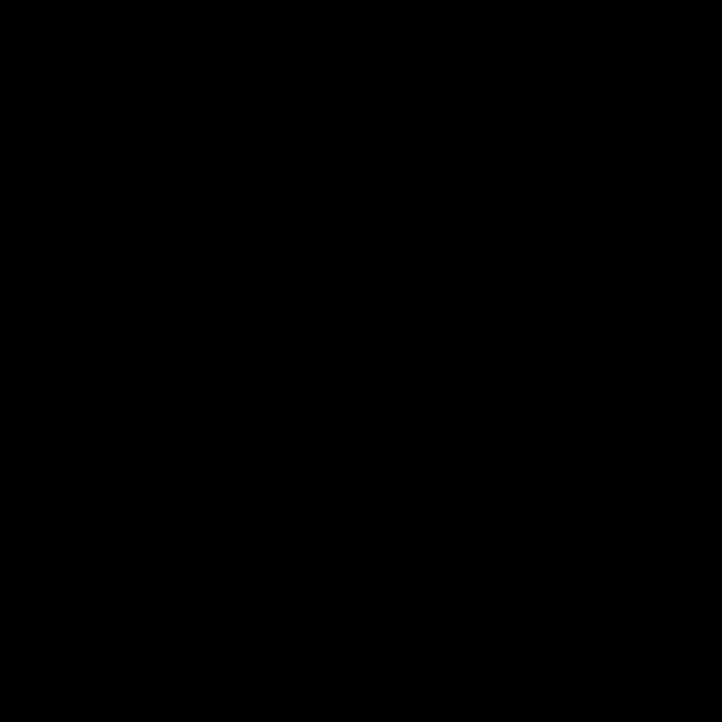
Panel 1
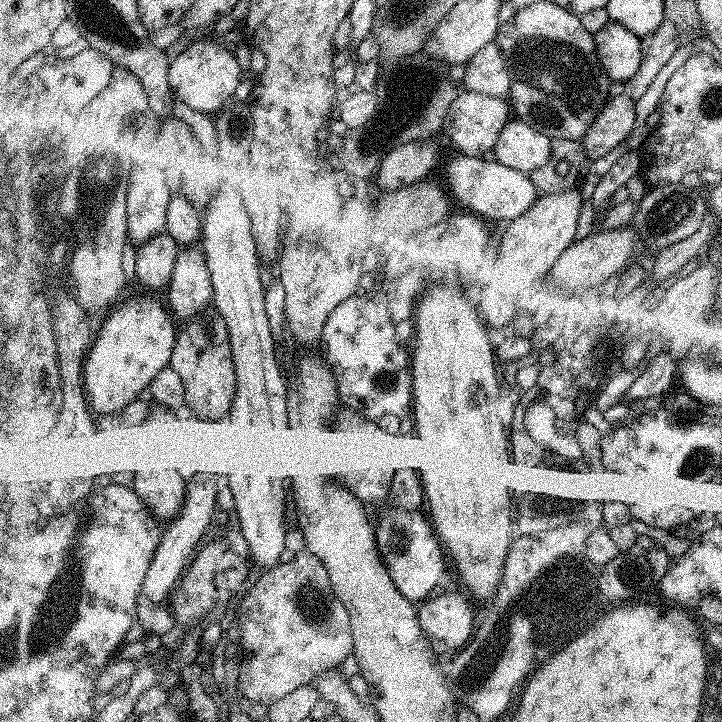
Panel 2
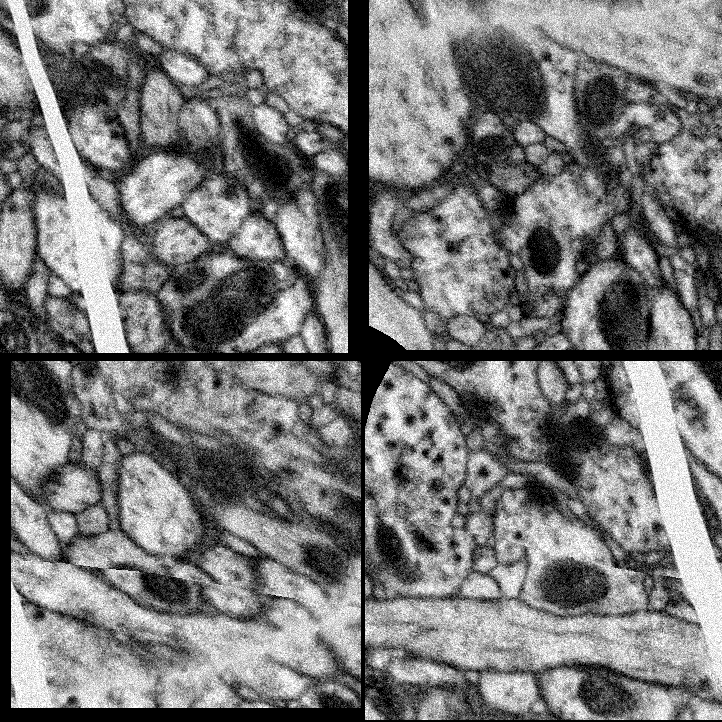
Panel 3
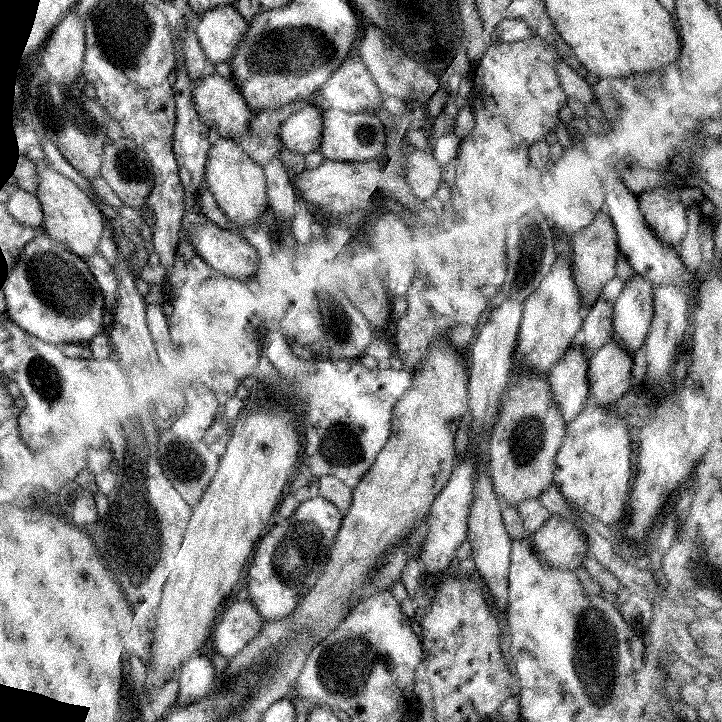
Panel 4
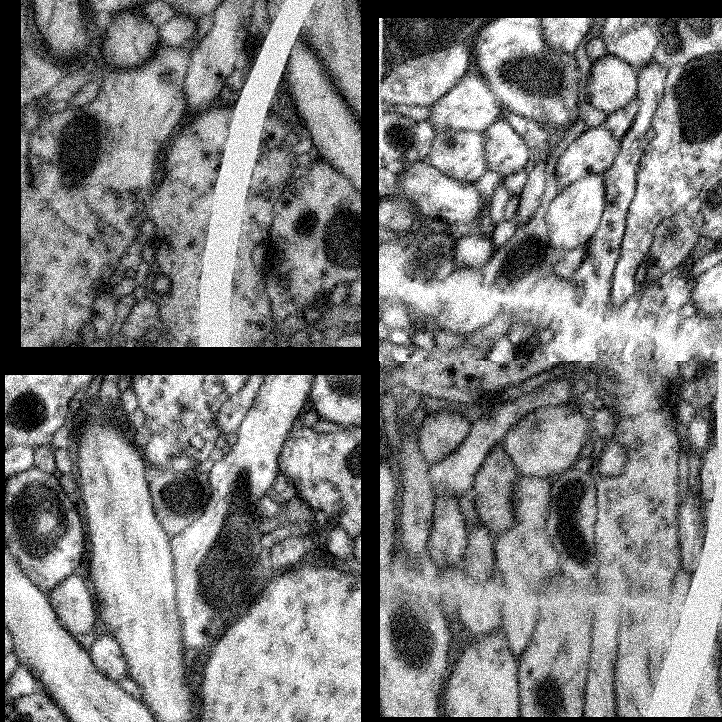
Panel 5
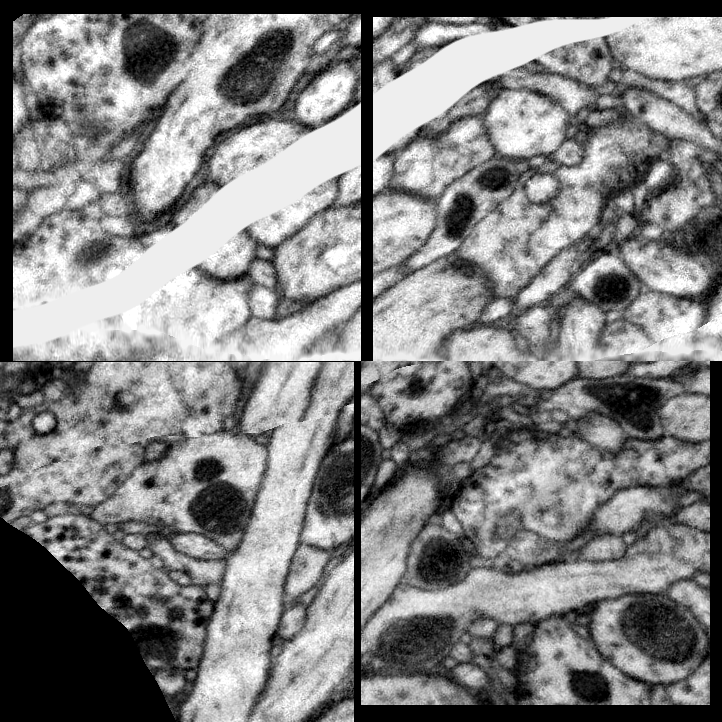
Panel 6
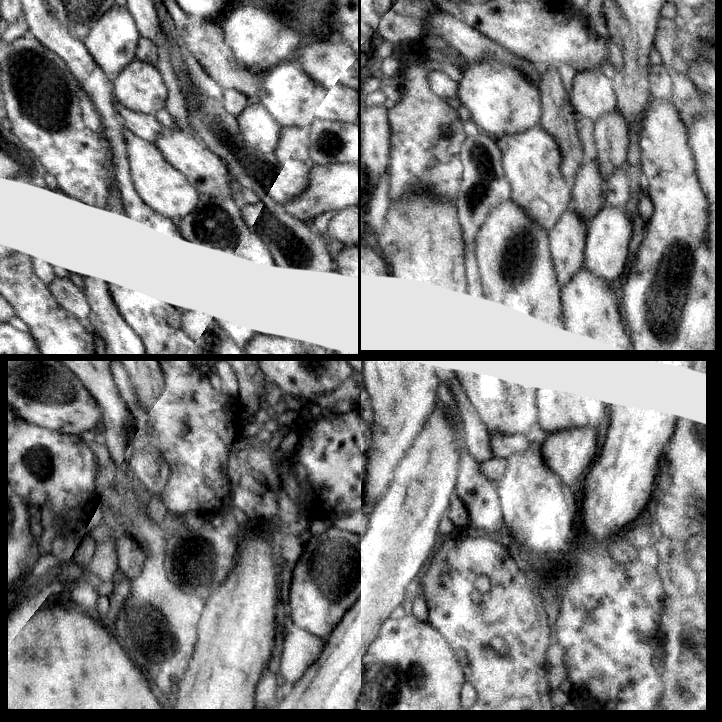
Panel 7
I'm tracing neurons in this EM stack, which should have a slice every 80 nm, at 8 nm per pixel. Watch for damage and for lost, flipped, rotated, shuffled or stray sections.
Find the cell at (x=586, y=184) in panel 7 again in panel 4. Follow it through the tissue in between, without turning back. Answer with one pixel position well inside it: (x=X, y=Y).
(x=595, y=325)

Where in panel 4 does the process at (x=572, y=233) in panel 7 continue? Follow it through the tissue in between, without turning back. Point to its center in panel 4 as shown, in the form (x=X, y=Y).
(x=568, y=385)

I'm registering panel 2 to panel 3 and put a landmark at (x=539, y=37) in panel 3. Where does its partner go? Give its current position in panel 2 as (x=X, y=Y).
(x=516, y=577)

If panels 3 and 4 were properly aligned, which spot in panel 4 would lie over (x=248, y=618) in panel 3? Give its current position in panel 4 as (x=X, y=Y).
(x=556, y=366)

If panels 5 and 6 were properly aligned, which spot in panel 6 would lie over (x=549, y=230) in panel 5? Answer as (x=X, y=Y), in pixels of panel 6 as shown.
(x=660, y=403)

